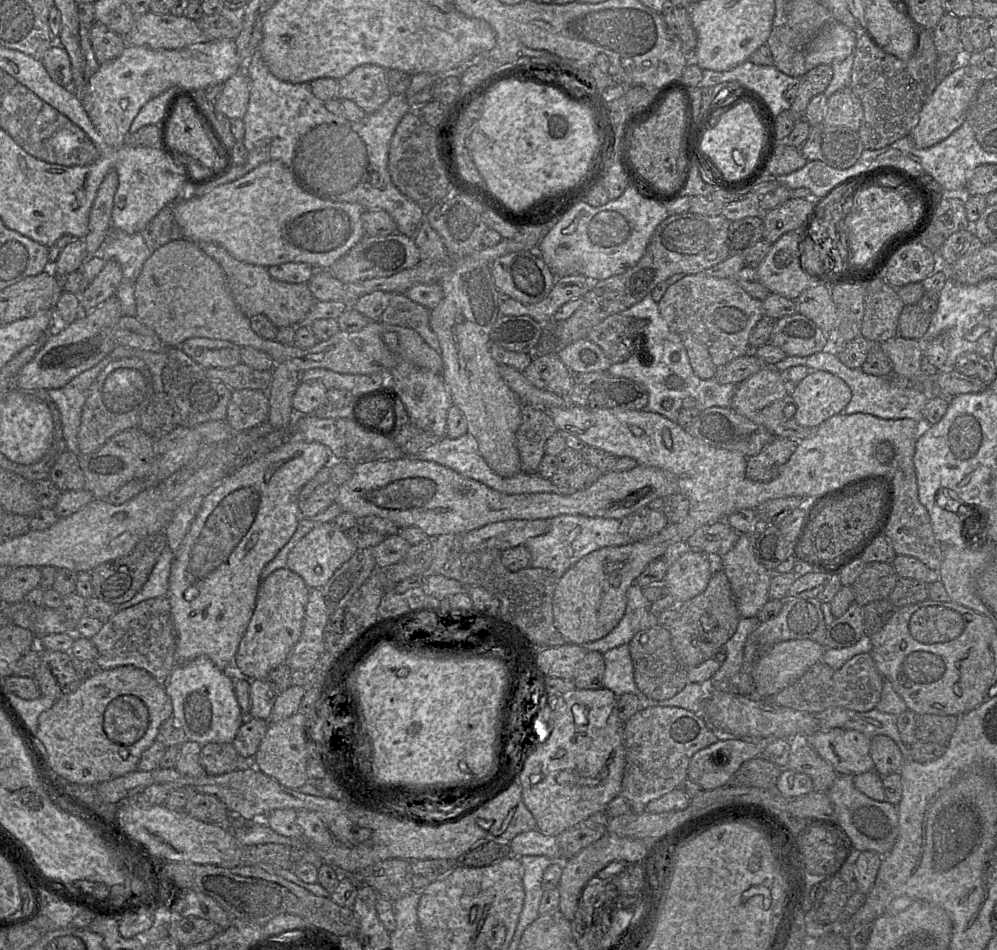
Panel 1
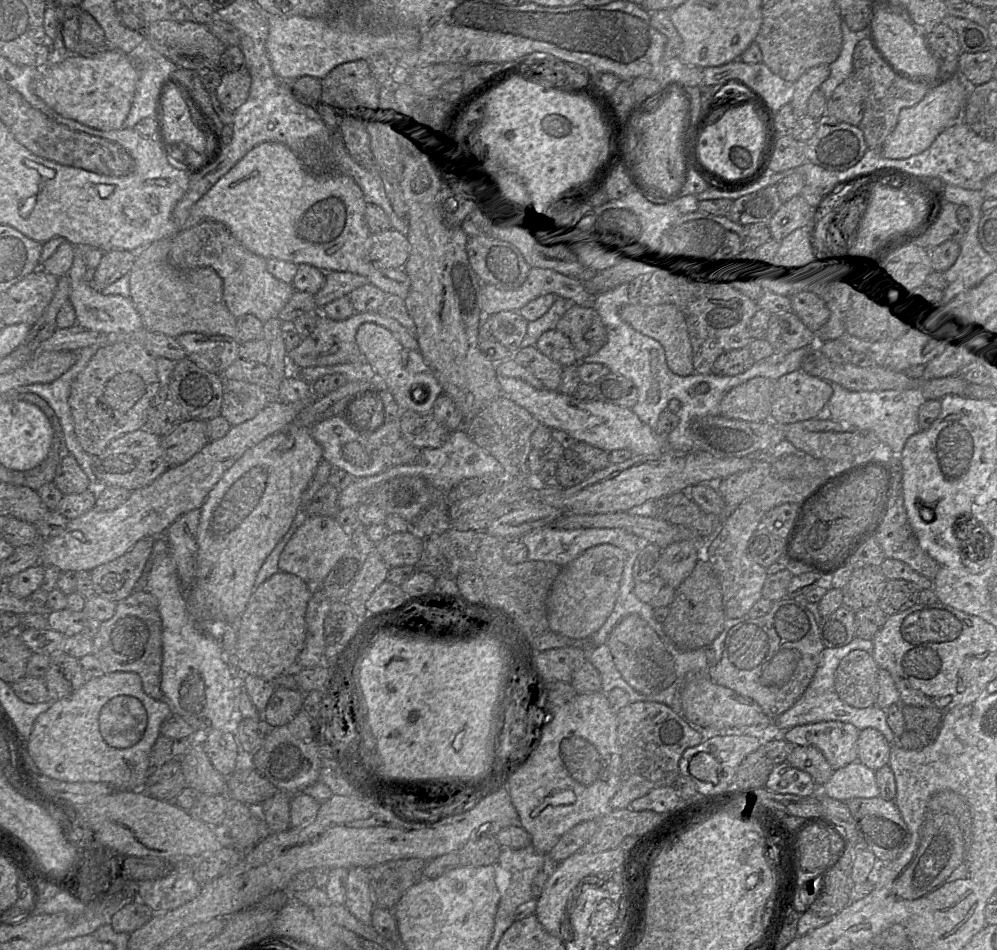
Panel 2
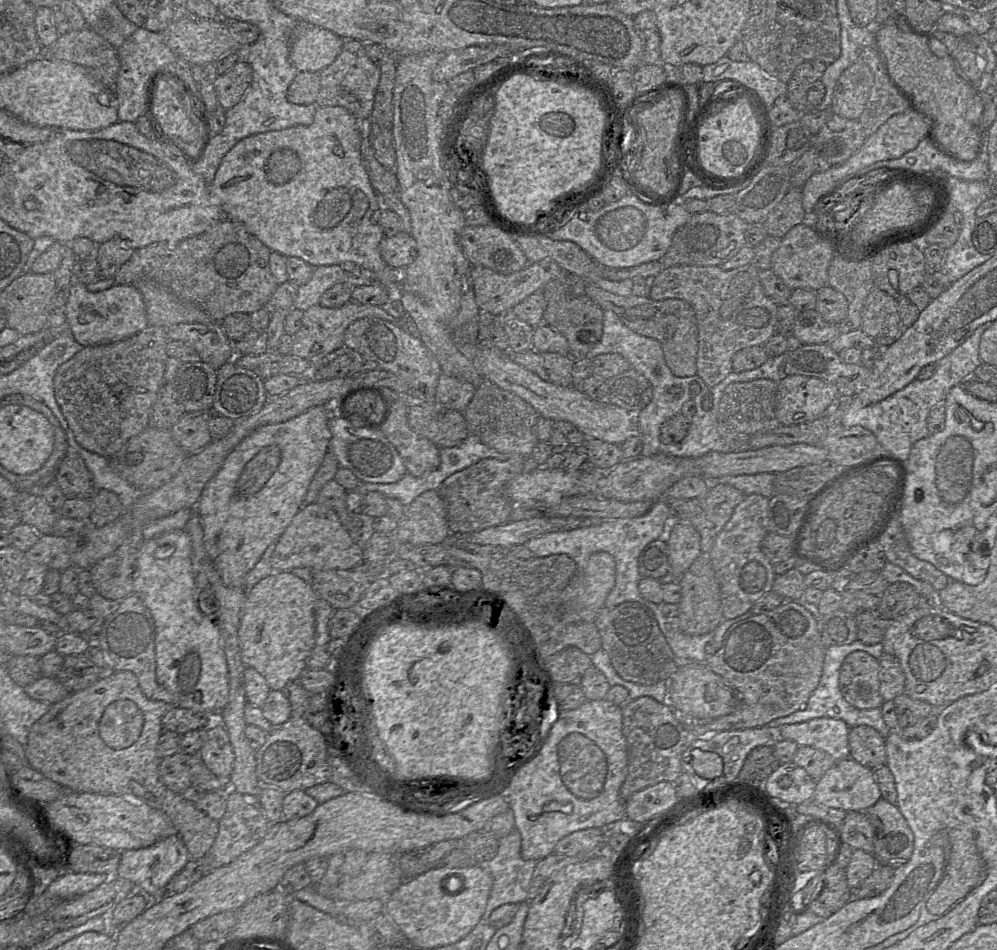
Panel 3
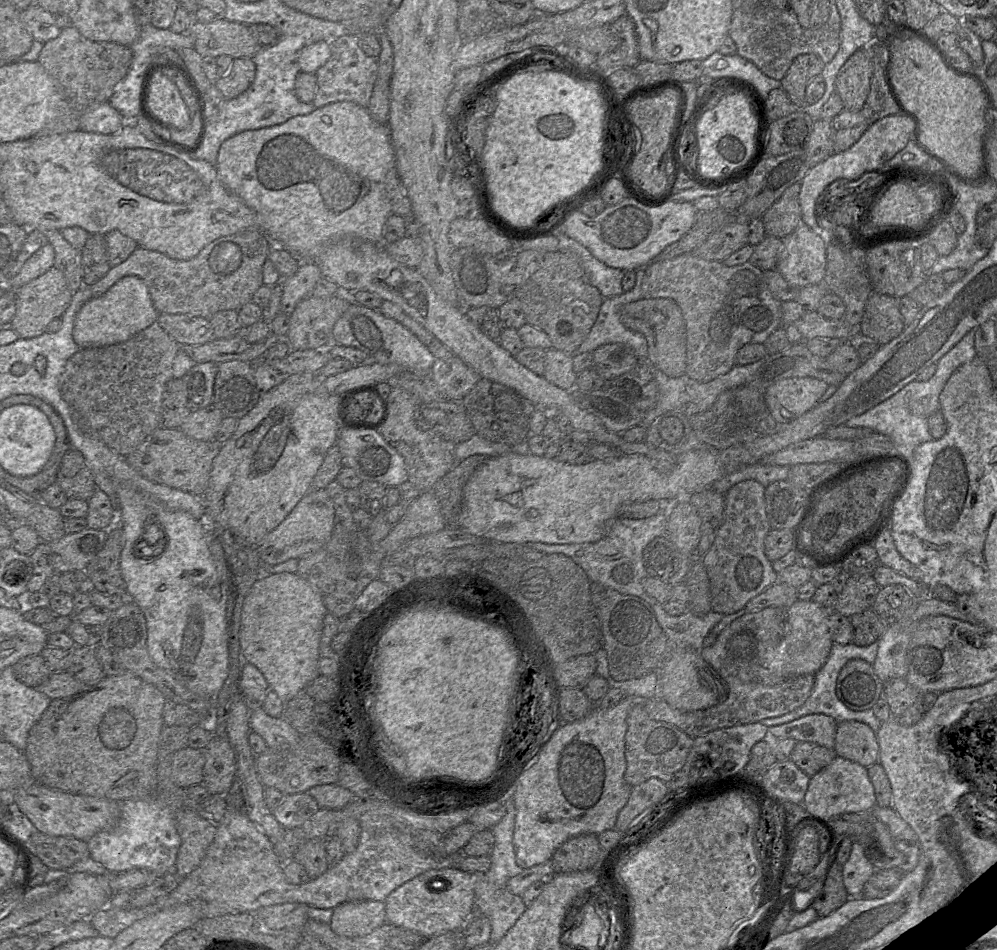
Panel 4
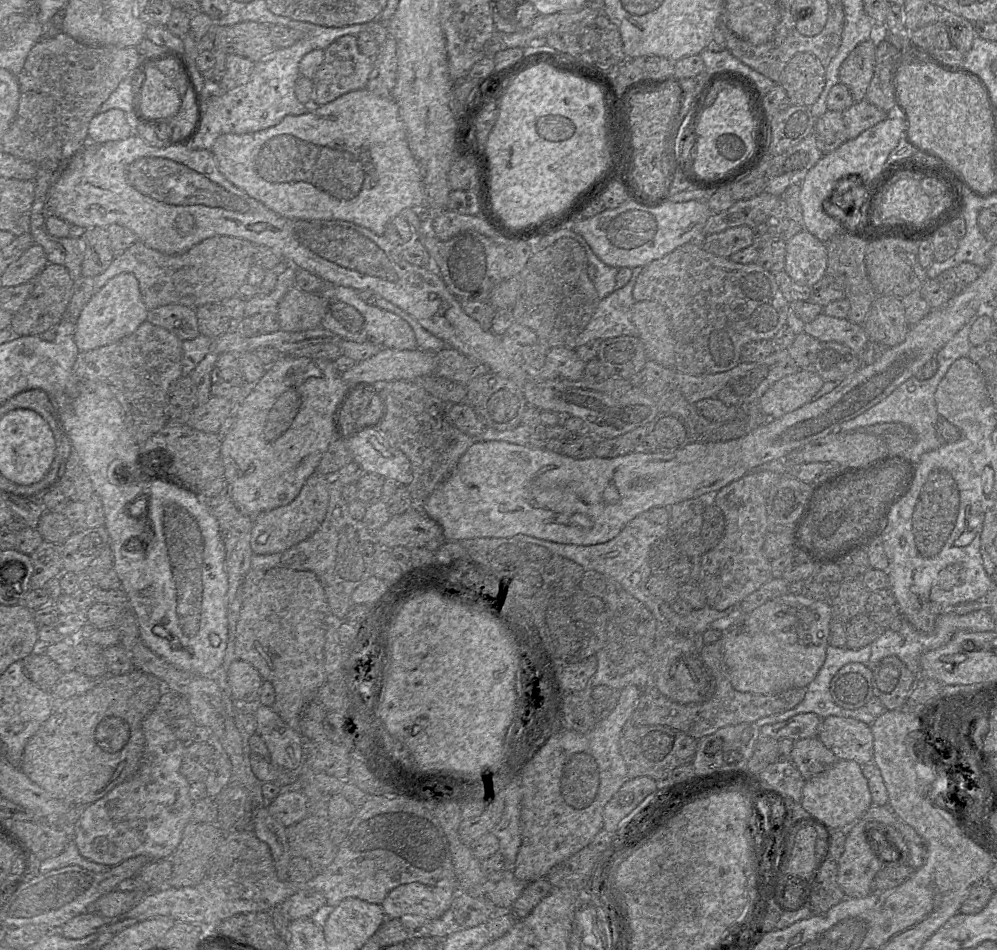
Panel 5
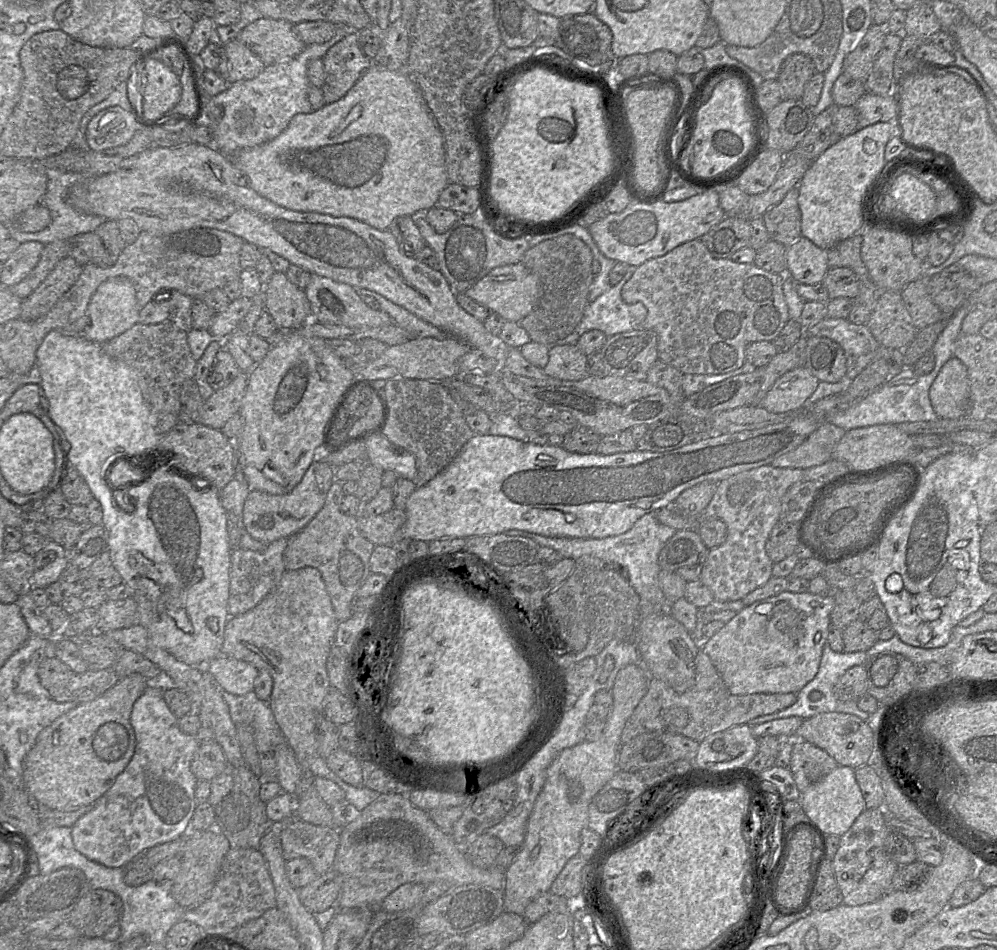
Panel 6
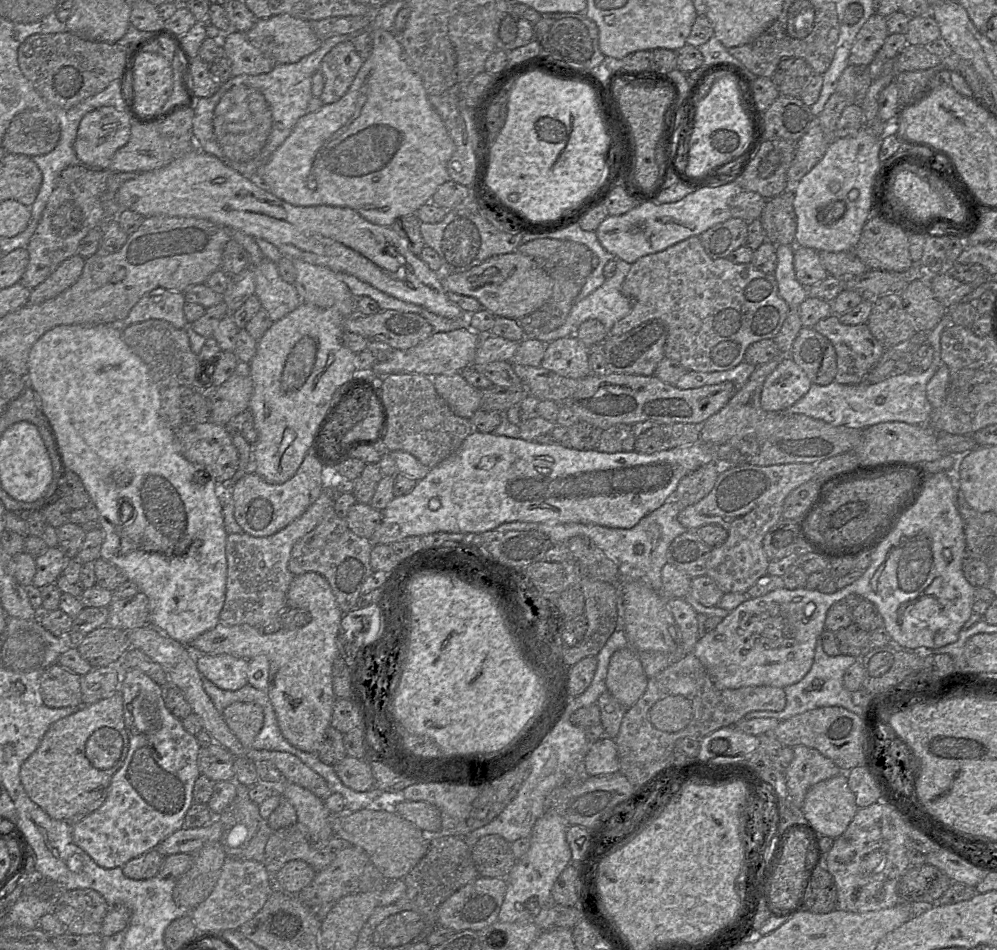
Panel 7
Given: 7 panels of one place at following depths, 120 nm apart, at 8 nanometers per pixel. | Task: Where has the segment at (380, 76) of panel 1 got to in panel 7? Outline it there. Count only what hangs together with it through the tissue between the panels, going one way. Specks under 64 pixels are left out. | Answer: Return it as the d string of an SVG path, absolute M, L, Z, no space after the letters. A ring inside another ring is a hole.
M352 40L344 41L331 49L322 59L320 71L324 76L324 88L320 99L324 104L340 100L348 91L364 60L357 53Z

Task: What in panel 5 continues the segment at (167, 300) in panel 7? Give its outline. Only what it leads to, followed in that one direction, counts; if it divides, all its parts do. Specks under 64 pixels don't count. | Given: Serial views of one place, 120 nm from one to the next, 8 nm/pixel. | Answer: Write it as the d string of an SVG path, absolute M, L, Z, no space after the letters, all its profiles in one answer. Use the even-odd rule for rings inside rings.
M169 304L151 309L146 321L165 328L182 341L192 340L200 335L196 311L187 306Z

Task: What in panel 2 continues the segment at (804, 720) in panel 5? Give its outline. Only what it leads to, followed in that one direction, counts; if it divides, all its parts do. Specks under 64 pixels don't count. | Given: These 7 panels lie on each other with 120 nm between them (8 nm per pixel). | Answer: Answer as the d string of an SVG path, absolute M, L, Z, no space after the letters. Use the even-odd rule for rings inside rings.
M822 721L788 729L785 740L794 745L818 748L836 770L858 760L859 732L851 723Z

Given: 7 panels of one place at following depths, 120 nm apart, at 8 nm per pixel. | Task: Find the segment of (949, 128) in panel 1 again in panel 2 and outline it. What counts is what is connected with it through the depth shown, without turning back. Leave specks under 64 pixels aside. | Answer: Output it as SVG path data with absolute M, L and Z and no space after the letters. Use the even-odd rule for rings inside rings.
M957 72L952 80L929 89L919 103L902 109L895 129L880 149L883 157L907 159L928 149L942 131L961 121L970 88L964 75Z

